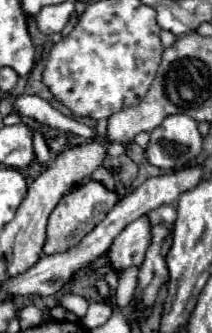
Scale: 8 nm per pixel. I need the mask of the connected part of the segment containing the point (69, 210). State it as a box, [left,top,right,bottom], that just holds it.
[43,180,117,256]

